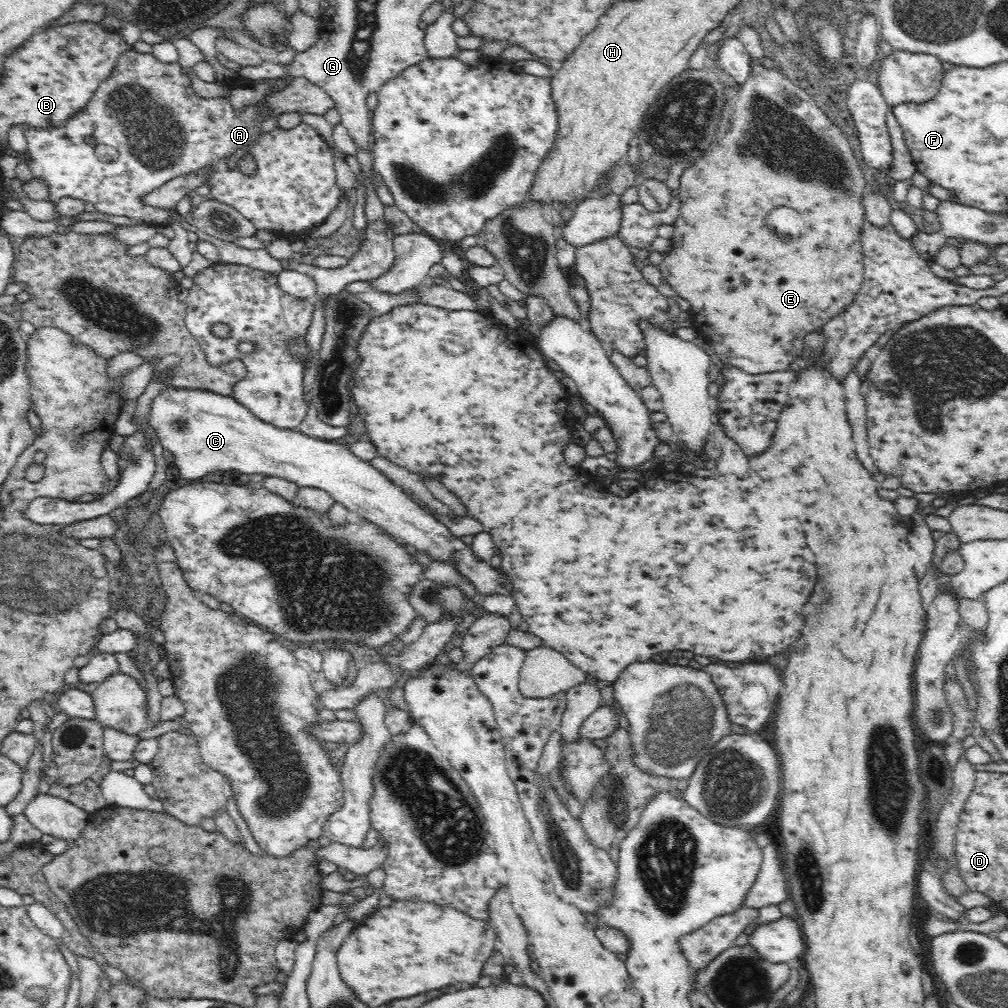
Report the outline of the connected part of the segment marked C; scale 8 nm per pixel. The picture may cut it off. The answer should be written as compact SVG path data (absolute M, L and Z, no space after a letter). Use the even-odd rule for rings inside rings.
M168 387L162 390L162 392L155 398L153 404L150 408L150 416L149 416L149 435L155 440L157 446L160 449L164 449L174 455L175 463L176 463L176 471L181 478L186 478L192 482L198 482L198 479L205 479L210 477L228 477L226 474L232 474L232 476L244 476L248 477L249 475L256 475L260 474L263 477L280 477L283 480L288 480L292 482L297 488L304 487L304 488L312 488L313 490L322 490L326 492L336 503L344 506L350 510L350 512L356 512L356 514L360 514L364 518L368 519L370 522L374 522L377 527L381 529L387 530L390 534L392 534L393 538L399 542L403 542L405 545L408 545L410 548L416 550L416 552L422 554L428 554L432 559L436 559L436 561L447 561L447 560L457 560L460 563L460 571L462 574L468 578L468 580L472 580L474 584L476 584L476 588L482 592L482 594L492 595L492 594L505 594L510 595L513 591L511 586L511 581L504 577L503 571L499 566L489 566L487 562L483 562L477 558L476 554L470 549L468 546L464 544L463 541L460 539L454 538L448 528L444 526L444 524L440 524L434 516L430 516L424 508L420 508L406 492L402 492L398 486L394 486L392 481L386 476L382 476L382 473L378 472L376 468L373 468L369 462L361 460L358 456L355 456L349 448L342 446L343 444L336 443L336 442L325 442L325 440L309 438L308 435L301 434L296 431L292 430L281 430L280 427L271 426L263 420L260 420L256 417L255 414L252 414L250 410L248 410L245 406L242 406L236 399L233 399L231 396L222 396L222 394L216 394L216 392L210 392L210 390L203 390L203 389L184 389L178 387Z

